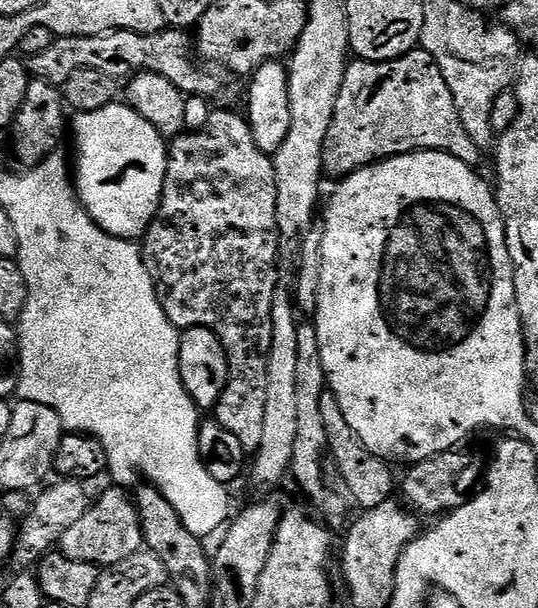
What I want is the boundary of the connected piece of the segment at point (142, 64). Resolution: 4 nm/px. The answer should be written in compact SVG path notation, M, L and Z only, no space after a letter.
M165 29L149 35L111 31L109 35L56 37L53 38L50 49L31 56L27 65L31 78L45 79L47 83L57 85L63 85L66 77L74 73L74 69L98 69L117 81L127 80L141 71L149 71L166 77L170 85L174 85L188 97L197 95L200 99L216 99L228 91L229 76L223 70L209 69L202 65L194 50L193 40L184 29Z

